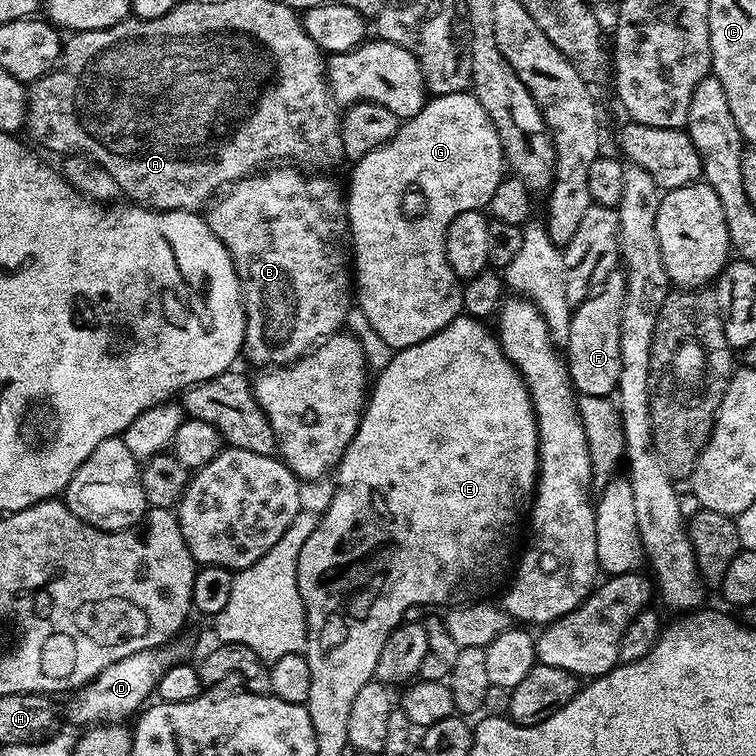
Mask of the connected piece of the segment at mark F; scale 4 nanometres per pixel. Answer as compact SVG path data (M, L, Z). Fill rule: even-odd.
M623 271L610 274L607 282L586 302L575 305L566 345L566 363L572 375L573 389L580 396L611 397L616 392L618 378L622 374L622 306L628 289Z

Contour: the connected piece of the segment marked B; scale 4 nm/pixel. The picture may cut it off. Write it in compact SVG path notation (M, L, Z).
M272 166L236 181L207 209L210 230L226 246L240 279L246 318L242 352L250 363L257 364L257 369L271 370L301 360L317 344L345 327L353 307L354 272L350 267L346 196L341 185L339 188L324 176L327 175L309 174L296 166Z

